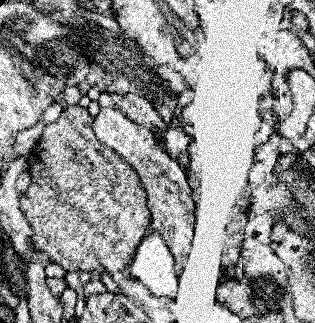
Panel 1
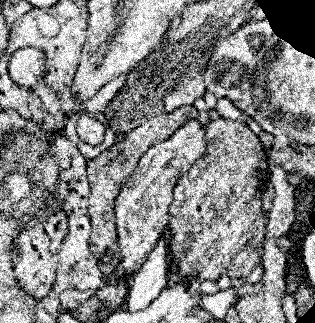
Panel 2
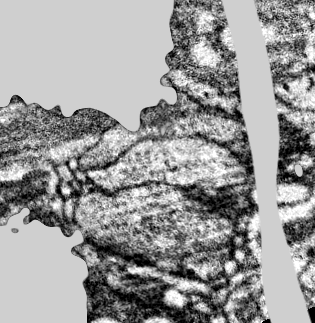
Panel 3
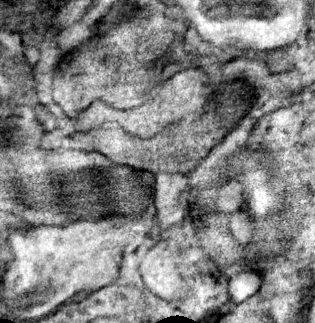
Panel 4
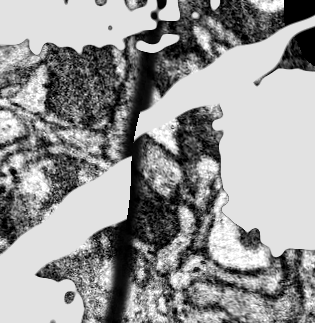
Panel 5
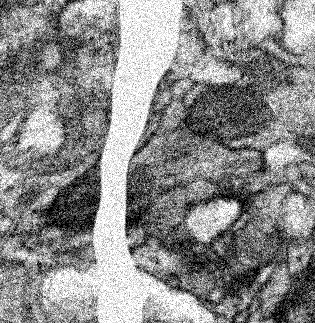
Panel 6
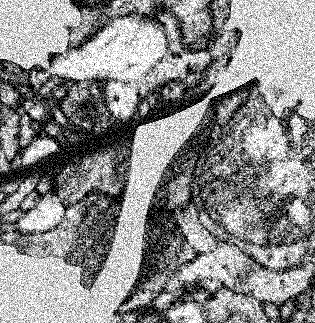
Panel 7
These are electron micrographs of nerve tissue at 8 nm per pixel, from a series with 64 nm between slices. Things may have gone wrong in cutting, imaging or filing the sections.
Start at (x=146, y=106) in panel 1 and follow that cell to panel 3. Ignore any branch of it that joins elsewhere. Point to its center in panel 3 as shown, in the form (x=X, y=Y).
(x=176, y=114)

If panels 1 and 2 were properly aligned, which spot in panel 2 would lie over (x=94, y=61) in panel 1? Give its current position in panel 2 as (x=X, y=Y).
(x=192, y=75)

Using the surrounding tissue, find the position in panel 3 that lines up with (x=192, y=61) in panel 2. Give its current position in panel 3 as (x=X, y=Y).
(x=44, y=137)

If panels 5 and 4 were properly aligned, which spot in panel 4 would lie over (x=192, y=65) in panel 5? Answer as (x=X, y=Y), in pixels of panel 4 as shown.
(x=112, y=41)

